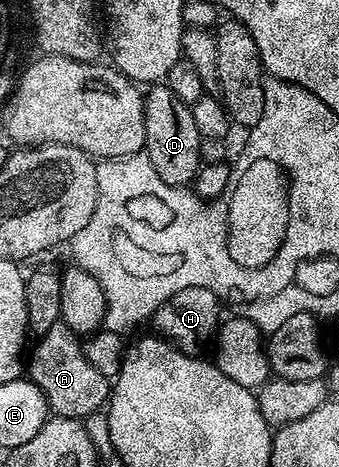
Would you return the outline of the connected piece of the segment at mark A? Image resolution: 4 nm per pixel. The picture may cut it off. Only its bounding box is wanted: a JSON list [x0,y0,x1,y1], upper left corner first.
[26,324,110,419]

